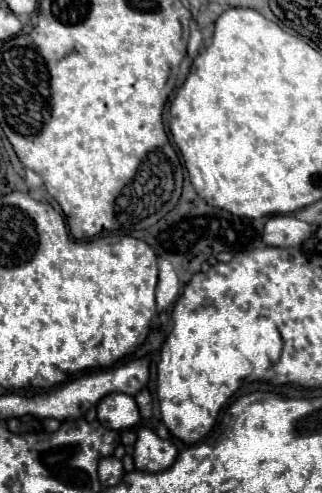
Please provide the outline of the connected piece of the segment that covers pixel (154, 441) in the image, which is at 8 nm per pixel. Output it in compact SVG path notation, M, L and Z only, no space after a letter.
M140 427L136 431L136 443L134 443L134 465L142 471L162 471L174 463L178 455L178 449L170 443L160 439L154 431L148 427Z

